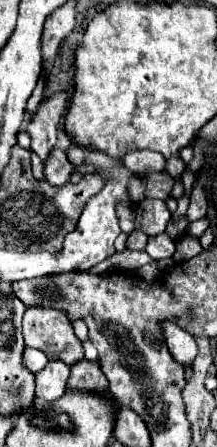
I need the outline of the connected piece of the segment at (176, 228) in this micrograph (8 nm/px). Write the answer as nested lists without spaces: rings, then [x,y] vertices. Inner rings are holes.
[[[179,217],[179,221],[169,221],[165,233],[167,233],[171,239],[177,239],[177,237],[181,237],[181,235],[187,231],[187,227],[189,227],[187,217]]]

